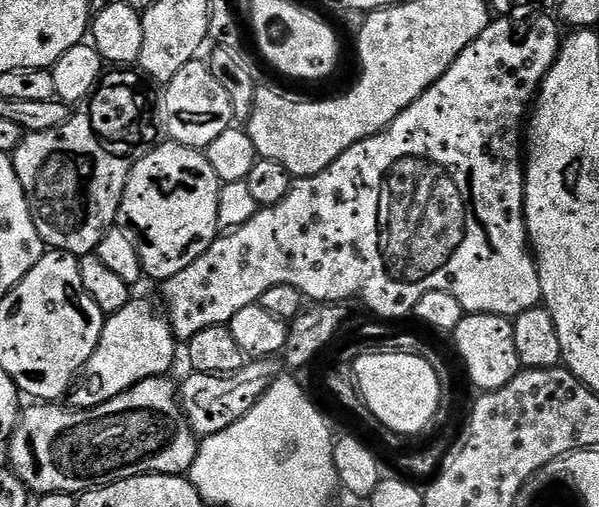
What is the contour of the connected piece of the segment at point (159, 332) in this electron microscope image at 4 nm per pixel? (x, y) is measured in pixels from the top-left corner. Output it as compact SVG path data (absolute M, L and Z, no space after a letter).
M139 298L129 300L126 306L122 306L122 310L105 319L98 346L92 357L84 363L80 375L76 377L70 389L71 407L78 409L102 406L110 402L110 398L118 398L118 394L130 390L138 382L155 376L168 376L171 373L172 363L176 360L176 347L178 347L178 341L172 333L172 325L161 313L160 316L156 313L155 306L148 300L139 300Z

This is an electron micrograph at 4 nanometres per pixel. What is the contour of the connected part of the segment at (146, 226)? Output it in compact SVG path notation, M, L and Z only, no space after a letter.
M175 142L157 143L132 168L116 224L130 237L150 281L174 278L216 241L221 181L205 153Z

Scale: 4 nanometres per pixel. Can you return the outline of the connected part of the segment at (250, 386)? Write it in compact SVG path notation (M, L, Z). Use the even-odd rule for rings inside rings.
M273 358L270 360L254 360L245 363L244 367L232 372L228 376L215 376L209 372L193 372L187 373L188 377L178 384L178 395L180 397L180 408L184 415L188 418L188 424L191 426L193 432L197 437L203 438L206 436L213 436L222 430L226 430L230 426L234 426L234 422L238 422L244 415L253 408L258 401L266 394L266 390L280 379L282 375L282 364L279 359Z

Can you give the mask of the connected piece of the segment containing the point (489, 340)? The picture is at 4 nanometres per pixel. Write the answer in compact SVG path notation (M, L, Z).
M469 312L458 322L454 333L456 352L468 371L468 380L474 387L480 388L481 393L493 392L510 378L514 378L522 371L518 358L518 346L514 344L514 326L512 320L498 314L482 314Z

